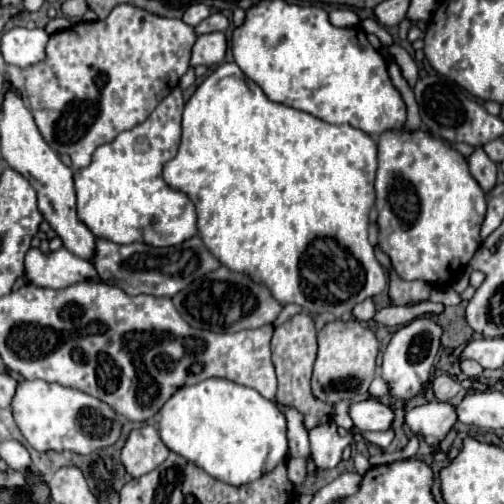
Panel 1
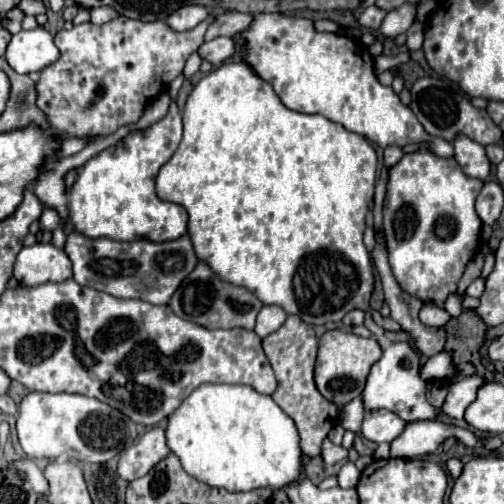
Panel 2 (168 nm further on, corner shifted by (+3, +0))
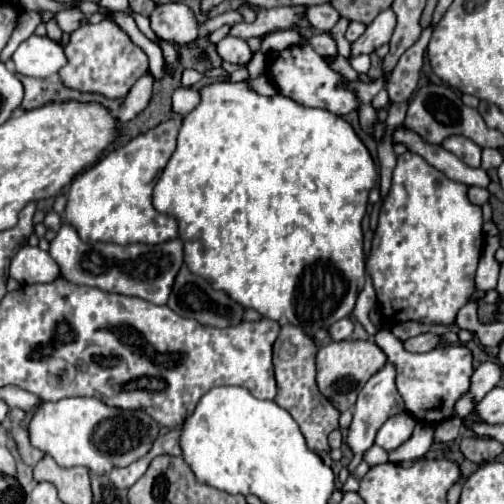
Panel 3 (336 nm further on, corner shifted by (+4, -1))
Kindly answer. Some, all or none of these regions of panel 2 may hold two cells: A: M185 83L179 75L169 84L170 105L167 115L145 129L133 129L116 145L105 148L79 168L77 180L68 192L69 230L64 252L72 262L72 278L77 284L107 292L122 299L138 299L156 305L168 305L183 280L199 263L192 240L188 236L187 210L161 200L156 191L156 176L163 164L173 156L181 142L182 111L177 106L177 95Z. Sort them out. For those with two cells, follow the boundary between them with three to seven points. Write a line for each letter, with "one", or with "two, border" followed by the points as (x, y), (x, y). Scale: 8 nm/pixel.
A: two, border (72, 229), (91, 238), (103, 236), (126, 241), (144, 238), (160, 242), (186, 233)

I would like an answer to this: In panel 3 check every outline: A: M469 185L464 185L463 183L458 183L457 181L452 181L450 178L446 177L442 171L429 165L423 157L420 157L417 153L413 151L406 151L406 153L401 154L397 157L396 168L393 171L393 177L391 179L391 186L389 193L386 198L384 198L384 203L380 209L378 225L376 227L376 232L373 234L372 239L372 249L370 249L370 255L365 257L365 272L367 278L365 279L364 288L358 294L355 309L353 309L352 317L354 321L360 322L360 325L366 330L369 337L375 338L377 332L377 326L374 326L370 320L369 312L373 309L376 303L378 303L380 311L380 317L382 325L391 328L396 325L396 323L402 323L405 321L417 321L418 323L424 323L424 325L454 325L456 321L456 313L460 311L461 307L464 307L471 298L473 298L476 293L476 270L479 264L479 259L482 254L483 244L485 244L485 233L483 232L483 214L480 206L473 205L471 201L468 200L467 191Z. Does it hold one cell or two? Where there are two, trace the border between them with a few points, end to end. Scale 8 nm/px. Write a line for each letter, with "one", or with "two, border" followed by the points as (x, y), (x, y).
A: two, border (367, 276), (371, 280), (376, 302)

